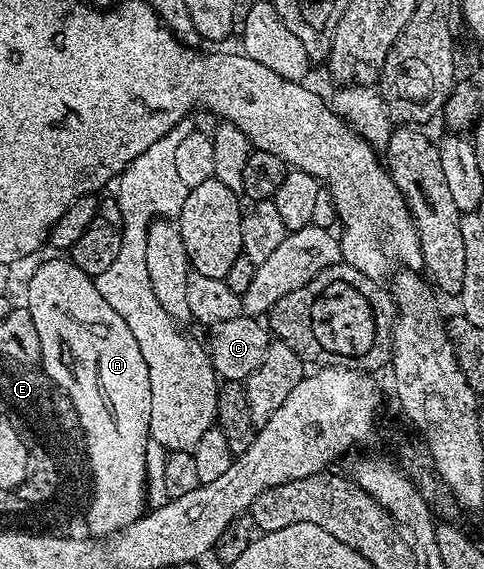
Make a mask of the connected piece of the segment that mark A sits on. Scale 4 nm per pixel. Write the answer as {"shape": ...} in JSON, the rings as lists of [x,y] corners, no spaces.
{"shape":[[[55,257],[59,259],[51,259],[48,263],[43,263],[31,275],[31,280],[25,283],[25,289],[29,293],[32,311],[34,312],[35,324],[39,329],[39,335],[42,336],[43,354],[46,356],[47,367],[50,367],[51,375],[55,376],[55,380],[59,380],[63,386],[70,388],[71,395],[74,395],[76,407],[79,407],[85,429],[85,463],[91,466],[89,478],[92,479],[95,486],[89,492],[89,502],[87,507],[87,527],[92,536],[110,537],[118,535],[121,529],[125,529],[130,523],[136,523],[139,516],[144,514],[145,504],[147,501],[147,474],[145,473],[145,445],[151,433],[151,390],[149,389],[149,369],[145,369],[145,357],[141,357],[141,348],[137,346],[137,340],[133,337],[133,332],[129,330],[129,325],[125,325],[125,317],[121,317],[121,313],[117,313],[117,309],[113,309],[113,305],[109,305],[109,301],[105,301],[105,297],[101,297],[101,293],[97,289],[94,278],[86,275],[81,269],[77,269],[77,265],[68,261],[63,257]]]}

